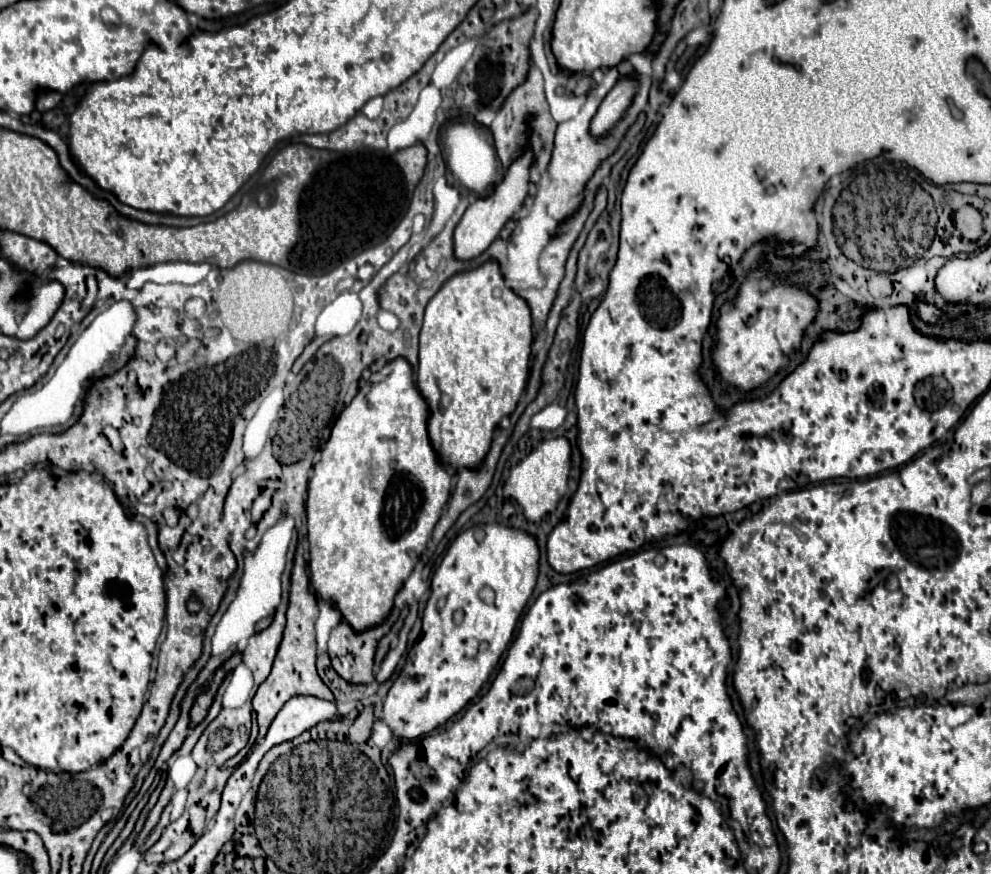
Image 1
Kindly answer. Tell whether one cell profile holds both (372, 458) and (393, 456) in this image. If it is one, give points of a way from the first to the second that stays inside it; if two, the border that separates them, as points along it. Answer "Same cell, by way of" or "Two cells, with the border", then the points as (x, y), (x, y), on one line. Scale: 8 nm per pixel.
Same cell, by way of (382, 457)

